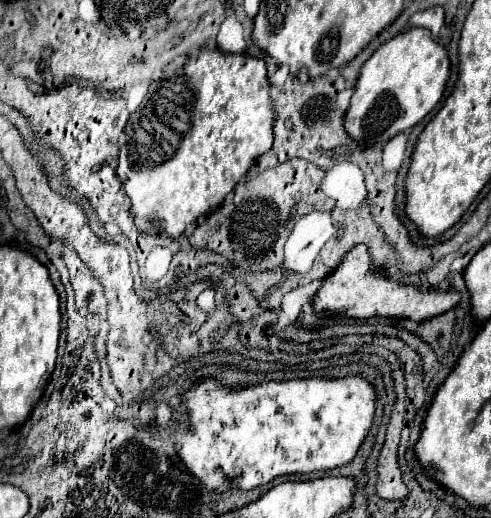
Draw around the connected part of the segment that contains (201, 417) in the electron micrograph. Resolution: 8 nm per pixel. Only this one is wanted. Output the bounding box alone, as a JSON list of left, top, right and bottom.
[174,377,376,491]

